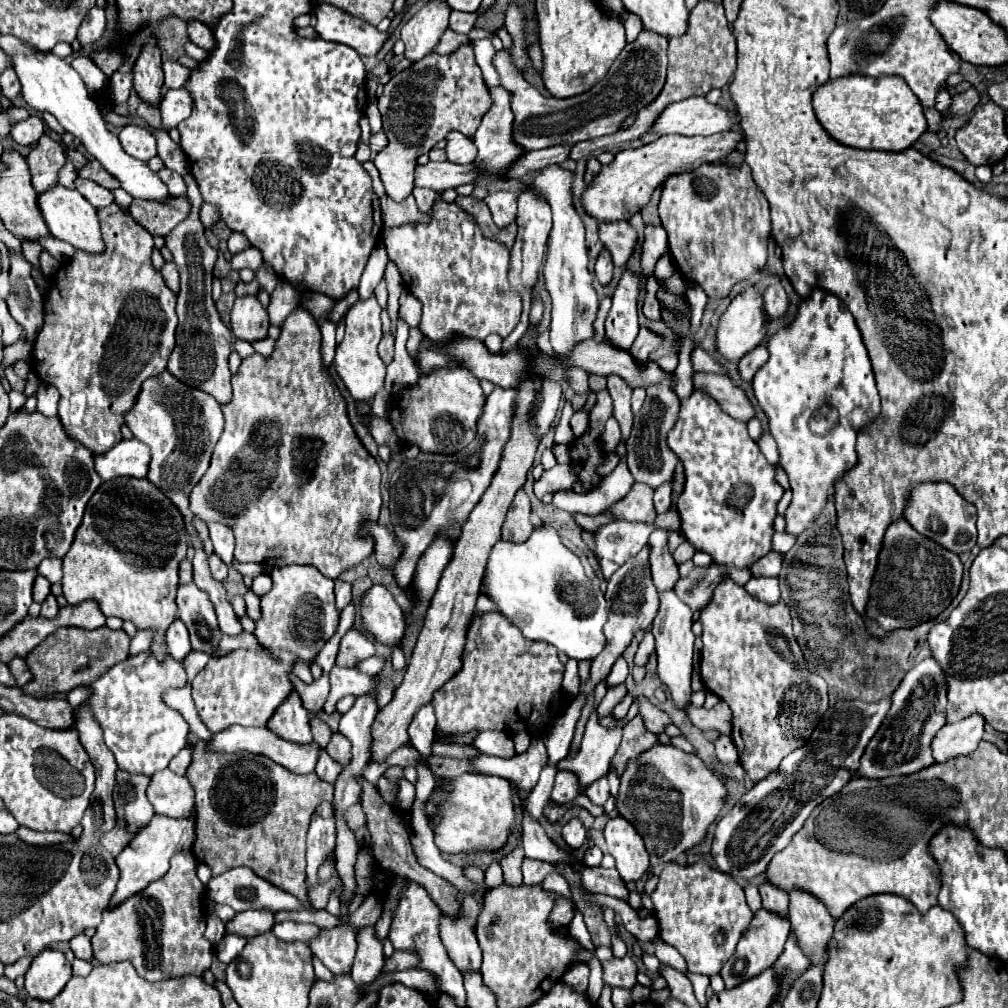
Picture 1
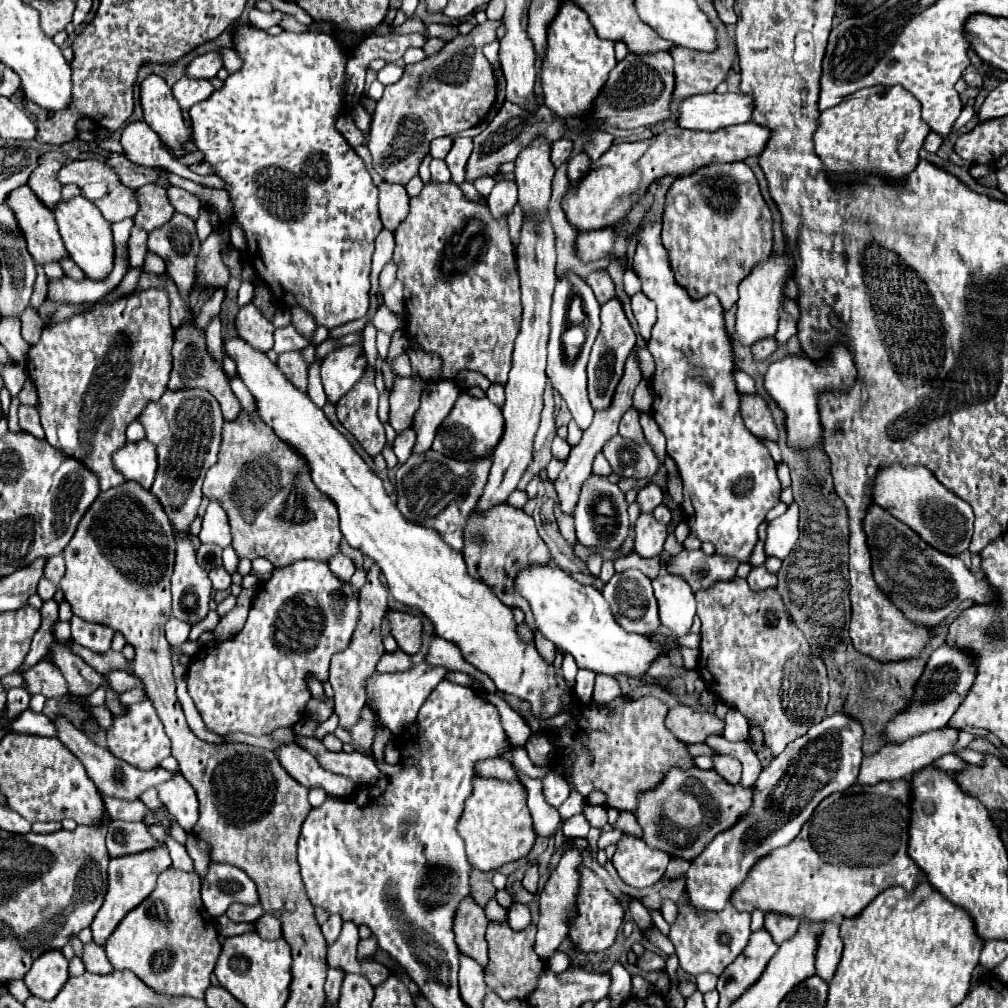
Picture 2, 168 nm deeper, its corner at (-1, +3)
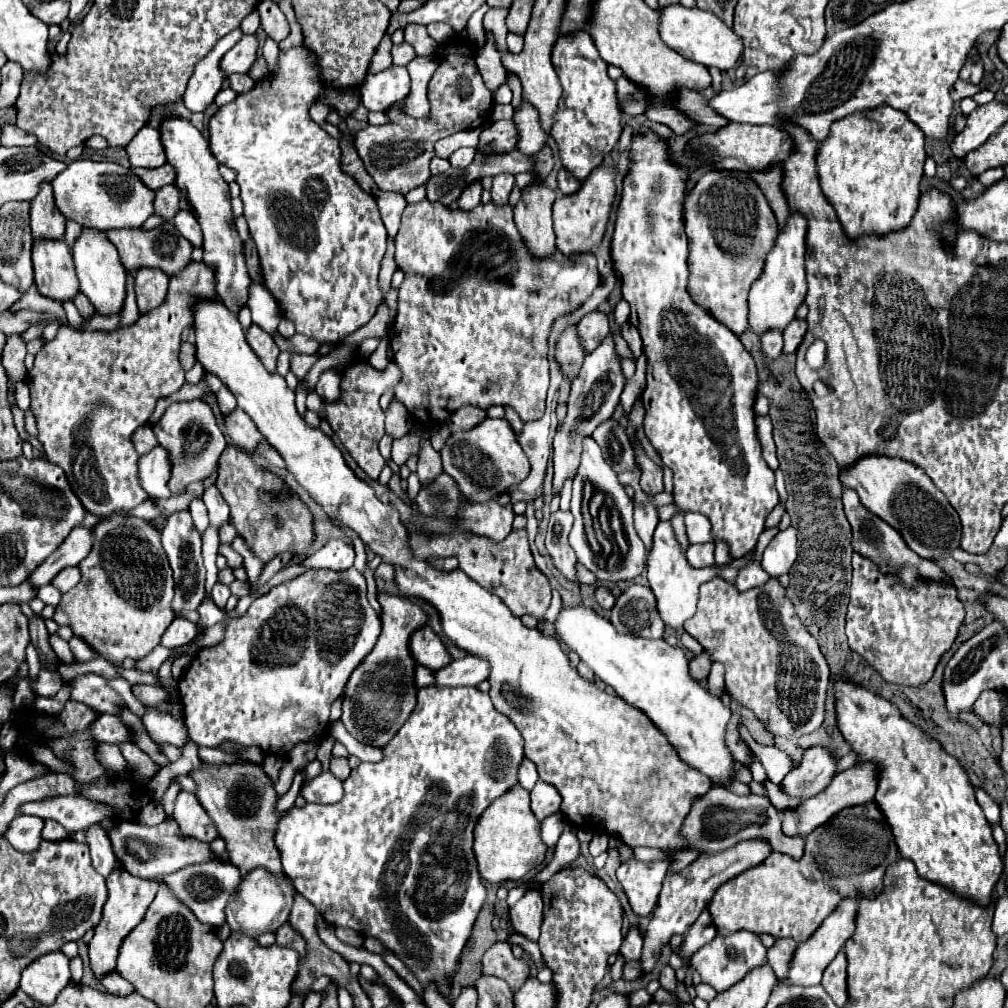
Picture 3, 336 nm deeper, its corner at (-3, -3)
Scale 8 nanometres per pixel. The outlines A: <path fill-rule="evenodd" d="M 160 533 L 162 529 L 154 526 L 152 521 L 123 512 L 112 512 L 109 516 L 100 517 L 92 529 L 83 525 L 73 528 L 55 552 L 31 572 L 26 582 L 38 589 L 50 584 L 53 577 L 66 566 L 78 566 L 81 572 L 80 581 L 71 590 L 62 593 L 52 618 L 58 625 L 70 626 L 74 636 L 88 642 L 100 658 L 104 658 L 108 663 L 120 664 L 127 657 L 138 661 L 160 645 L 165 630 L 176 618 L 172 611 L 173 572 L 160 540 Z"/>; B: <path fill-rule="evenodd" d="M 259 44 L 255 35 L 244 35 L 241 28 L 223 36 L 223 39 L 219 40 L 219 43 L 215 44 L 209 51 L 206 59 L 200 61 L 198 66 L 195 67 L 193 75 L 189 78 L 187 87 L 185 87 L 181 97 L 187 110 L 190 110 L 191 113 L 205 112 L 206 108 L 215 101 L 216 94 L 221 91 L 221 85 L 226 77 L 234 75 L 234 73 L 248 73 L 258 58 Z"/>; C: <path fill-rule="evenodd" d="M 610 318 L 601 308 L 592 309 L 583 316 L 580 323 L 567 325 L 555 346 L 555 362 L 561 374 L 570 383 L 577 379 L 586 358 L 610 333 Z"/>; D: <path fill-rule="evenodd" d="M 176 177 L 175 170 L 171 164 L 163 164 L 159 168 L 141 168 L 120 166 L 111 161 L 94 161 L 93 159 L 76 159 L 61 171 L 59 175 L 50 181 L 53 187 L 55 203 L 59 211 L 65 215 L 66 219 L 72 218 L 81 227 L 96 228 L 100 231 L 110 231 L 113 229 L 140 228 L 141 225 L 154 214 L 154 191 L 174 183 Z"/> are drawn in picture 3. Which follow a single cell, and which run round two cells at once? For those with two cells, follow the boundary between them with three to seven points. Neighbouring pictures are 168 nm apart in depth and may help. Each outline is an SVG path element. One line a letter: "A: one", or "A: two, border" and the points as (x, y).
A: two, border (91, 529), (92, 545), (78, 565)
B: two, border (243, 34), (218, 61), (219, 69), (226, 76)
C: two, border (578, 324), (578, 333), (585, 353)
D: two, border (130, 167), (129, 169), (138, 179), (148, 189), (153, 191)

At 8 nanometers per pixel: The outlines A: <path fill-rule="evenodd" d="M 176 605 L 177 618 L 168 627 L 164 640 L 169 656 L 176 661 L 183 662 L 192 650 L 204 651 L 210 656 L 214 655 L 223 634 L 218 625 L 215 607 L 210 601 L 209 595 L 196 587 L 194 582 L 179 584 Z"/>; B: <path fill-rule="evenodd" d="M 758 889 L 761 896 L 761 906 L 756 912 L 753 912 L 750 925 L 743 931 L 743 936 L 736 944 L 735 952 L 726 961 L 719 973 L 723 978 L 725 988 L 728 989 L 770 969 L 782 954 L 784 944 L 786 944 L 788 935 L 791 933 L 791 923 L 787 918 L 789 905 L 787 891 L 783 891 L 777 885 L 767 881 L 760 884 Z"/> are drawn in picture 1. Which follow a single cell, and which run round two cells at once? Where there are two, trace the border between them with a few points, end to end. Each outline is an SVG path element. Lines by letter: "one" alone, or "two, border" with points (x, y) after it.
A: two, border (177, 618), (185, 625), (188, 632), (188, 640), (193, 649)
B: two, border (760, 906), (773, 912), (786, 916)

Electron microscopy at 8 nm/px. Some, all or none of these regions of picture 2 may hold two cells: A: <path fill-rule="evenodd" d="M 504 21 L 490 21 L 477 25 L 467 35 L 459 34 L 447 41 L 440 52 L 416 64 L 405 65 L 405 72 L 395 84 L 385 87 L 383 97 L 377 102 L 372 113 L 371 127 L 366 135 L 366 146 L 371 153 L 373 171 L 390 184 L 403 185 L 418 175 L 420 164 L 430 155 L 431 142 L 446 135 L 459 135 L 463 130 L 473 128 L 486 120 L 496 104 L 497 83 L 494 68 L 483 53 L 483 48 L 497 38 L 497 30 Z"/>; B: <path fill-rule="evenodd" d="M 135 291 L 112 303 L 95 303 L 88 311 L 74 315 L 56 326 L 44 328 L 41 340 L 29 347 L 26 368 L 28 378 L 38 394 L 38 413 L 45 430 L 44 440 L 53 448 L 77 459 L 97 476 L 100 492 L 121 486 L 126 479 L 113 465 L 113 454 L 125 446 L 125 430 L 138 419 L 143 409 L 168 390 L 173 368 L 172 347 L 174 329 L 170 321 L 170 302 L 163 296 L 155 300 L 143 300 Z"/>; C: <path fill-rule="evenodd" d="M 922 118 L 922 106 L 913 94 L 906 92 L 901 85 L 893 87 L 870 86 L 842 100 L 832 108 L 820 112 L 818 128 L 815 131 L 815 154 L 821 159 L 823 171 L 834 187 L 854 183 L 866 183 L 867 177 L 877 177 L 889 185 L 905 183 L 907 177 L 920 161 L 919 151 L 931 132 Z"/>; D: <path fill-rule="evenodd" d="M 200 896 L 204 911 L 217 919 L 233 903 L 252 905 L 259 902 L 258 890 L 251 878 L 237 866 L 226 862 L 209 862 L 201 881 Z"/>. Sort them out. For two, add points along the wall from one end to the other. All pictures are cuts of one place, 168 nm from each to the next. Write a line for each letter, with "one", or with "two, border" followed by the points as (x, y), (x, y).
A: one
B: one
C: one
D: one

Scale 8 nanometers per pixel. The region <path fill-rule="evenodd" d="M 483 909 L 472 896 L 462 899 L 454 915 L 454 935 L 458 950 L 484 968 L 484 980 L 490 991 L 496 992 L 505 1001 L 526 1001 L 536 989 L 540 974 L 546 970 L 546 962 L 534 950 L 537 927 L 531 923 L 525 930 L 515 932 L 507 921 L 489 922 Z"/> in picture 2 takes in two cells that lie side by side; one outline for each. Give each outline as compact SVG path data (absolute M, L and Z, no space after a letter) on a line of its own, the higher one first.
M473 897L462 899L454 915L454 935L460 954L475 960L484 969L488 966L488 945L485 939L490 923Z
M490 922L486 929L485 939L488 945L488 966L484 969L484 980L488 989L496 992L505 1001L521 999L526 1001L529 994L536 989L540 974L546 970L546 962L534 950L537 927L527 926L521 932L512 930L509 923Z

